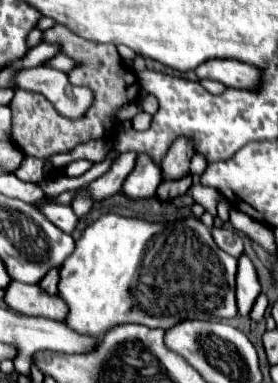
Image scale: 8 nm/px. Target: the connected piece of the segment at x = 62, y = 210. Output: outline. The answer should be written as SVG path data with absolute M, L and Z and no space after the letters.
M41 203L41 205L35 205L47 219L51 219L61 231L65 233L71 233L77 225L77 215L73 213L73 209L69 205L59 205L59 203Z

